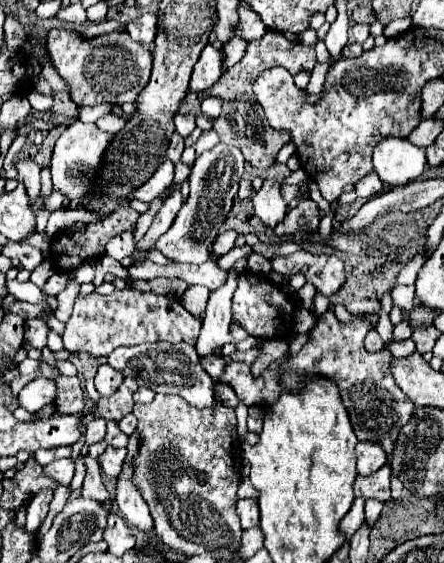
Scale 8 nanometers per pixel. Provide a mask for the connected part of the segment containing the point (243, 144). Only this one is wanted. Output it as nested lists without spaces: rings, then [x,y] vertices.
[[[269,32],[265,34],[259,42],[253,40],[247,46],[245,56],[233,66],[229,68],[221,80],[213,86],[213,90],[217,88],[219,98],[223,100],[223,112],[219,118],[211,118],[213,130],[219,134],[221,142],[225,144],[233,144],[237,146],[245,160],[253,166],[253,168],[269,168],[273,164],[275,154],[291,140],[285,132],[275,132],[273,128],[269,128],[269,122],[265,120],[263,108],[261,104],[257,104],[257,98],[253,96],[253,80],[257,80],[257,76],[273,66],[283,66],[287,68],[291,74],[297,74],[299,70],[313,70],[315,66],[315,46],[306,46],[301,42],[295,42],[287,36],[283,36],[281,32]]]

